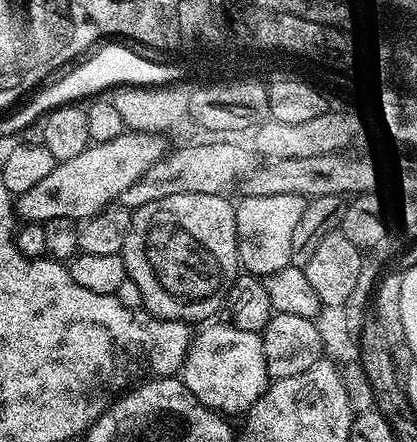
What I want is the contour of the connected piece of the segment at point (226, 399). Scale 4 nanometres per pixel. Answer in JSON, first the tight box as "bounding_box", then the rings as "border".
{"bounding_box":[180,323,272,415],"border":[[[233,323],[207,324],[193,334],[186,358],[180,370],[180,379],[196,395],[200,403],[223,415],[245,414],[247,409],[264,395],[272,378],[264,363],[262,338],[252,331],[240,331]]]}

